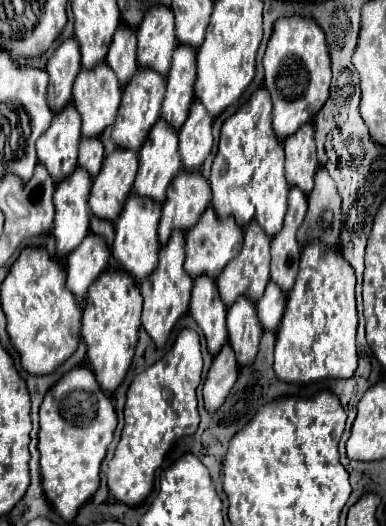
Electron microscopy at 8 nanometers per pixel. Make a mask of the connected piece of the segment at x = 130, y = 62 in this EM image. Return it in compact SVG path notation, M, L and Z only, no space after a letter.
M121 24L117 28L105 62L117 74L121 86L131 80L131 76L137 72L137 40L133 28L129 28L127 24Z

